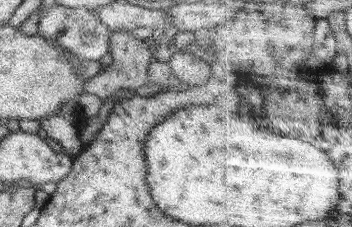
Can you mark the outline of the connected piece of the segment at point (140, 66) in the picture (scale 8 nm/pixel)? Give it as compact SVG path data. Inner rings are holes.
M111 31L110 32L110 50L113 57L112 65L101 70L99 73L84 83L84 90L91 92L94 96L105 100L109 96L120 91L122 88L137 90L146 86L148 81L148 64L152 60L152 50L146 44L146 41L137 39L128 31Z

